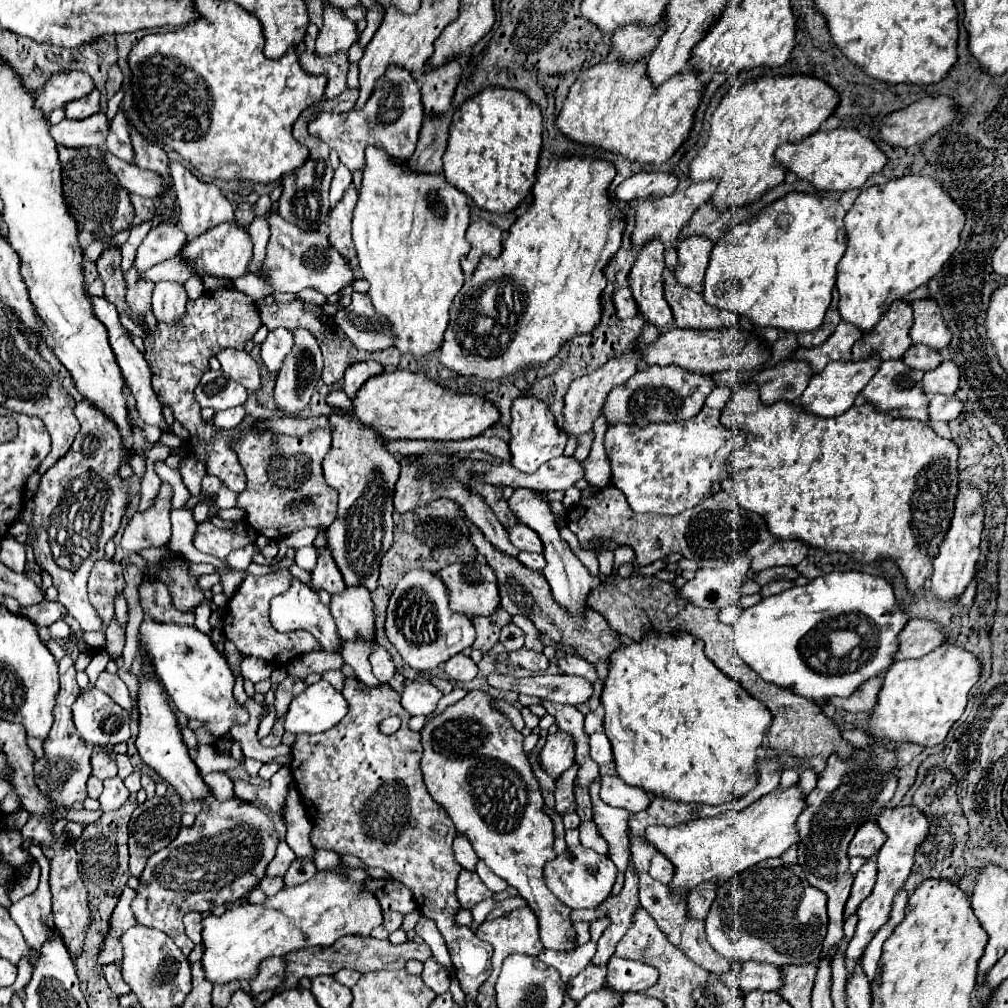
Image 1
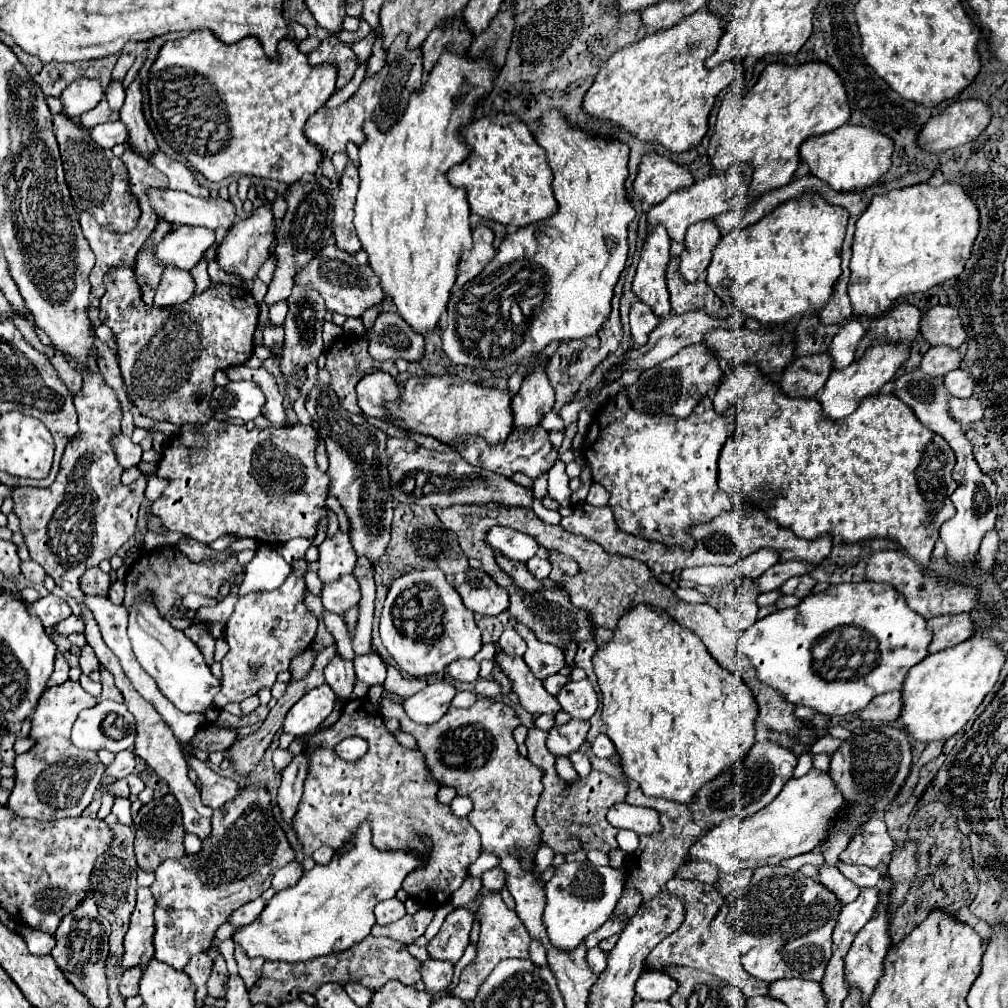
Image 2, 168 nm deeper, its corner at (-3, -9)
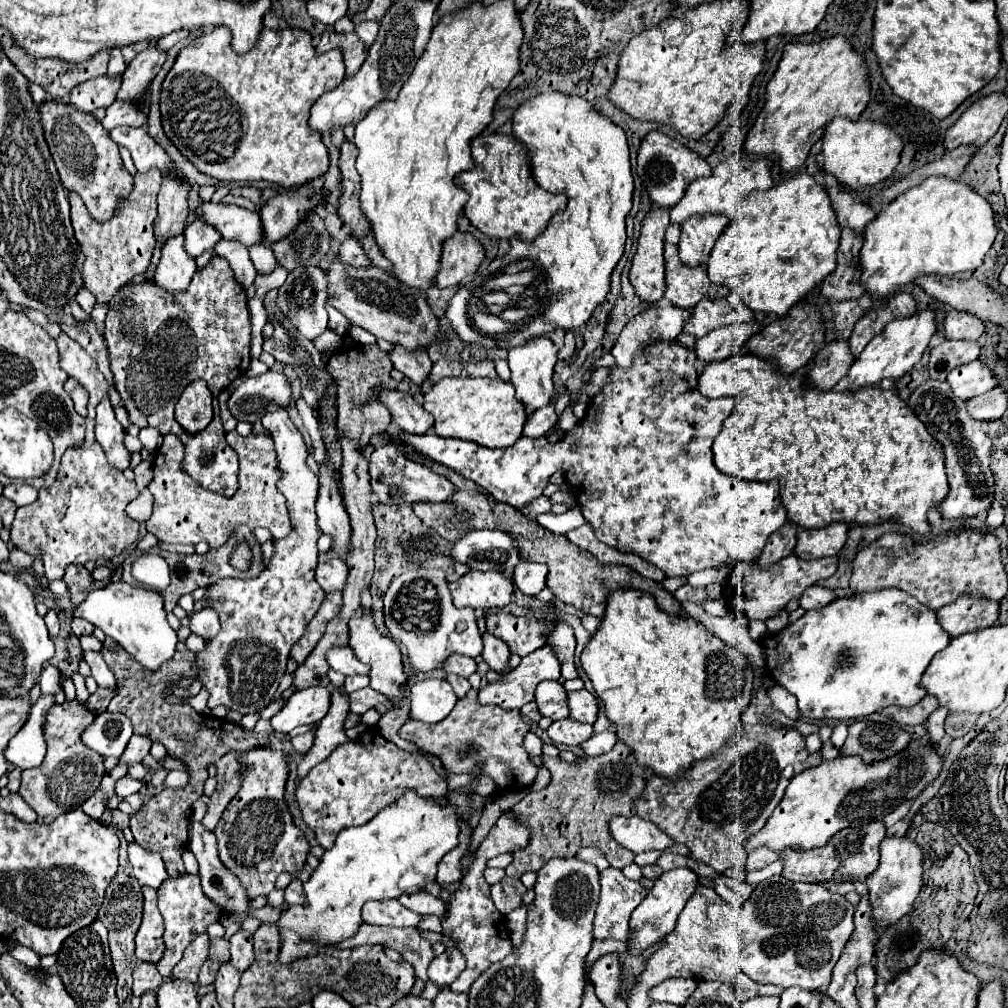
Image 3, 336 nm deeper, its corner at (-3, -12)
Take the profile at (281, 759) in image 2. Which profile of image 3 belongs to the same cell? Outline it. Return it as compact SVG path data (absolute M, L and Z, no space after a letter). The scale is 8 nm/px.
M316 727L310 729L310 731L304 733L304 735L292 737L292 747L294 747L296 753L306 753L306 751L314 745L314 731L316 731Z

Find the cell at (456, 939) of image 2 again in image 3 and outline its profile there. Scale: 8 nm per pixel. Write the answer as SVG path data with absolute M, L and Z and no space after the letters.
M414 893L414 895L400 895L398 901L406 907L412 909L416 905L418 915L428 915L428 911L432 911L432 915L442 917L446 911L446 903L440 897L428 895L428 893Z

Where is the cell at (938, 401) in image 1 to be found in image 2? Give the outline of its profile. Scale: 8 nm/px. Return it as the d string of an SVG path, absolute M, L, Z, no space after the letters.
M950 398L950 412L952 412L952 418L956 418L956 422L972 424L982 418L984 408L982 408L980 400L976 400L976 398L966 398L966 400Z

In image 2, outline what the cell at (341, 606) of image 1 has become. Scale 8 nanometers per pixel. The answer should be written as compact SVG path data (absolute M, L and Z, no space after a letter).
M344 576L332 584L326 584L322 590L322 604L328 612L344 614L352 606L358 606L362 600L358 580L354 576Z

